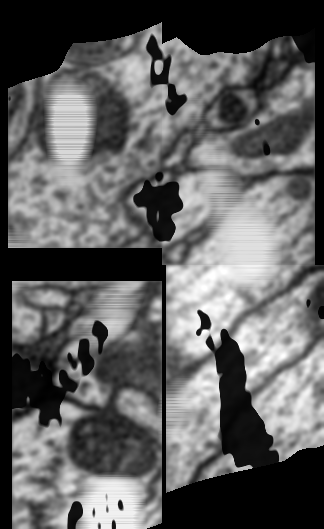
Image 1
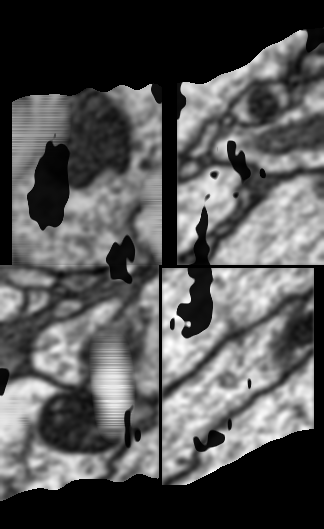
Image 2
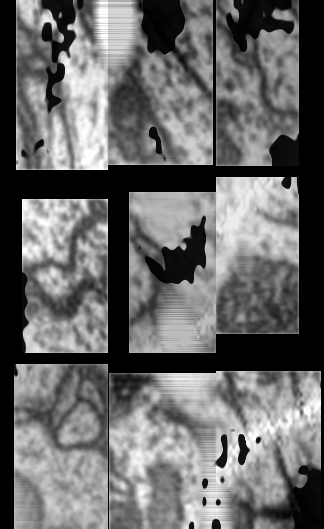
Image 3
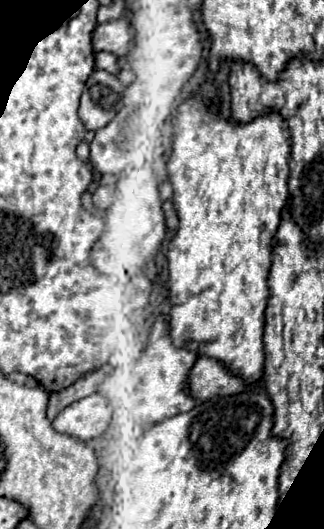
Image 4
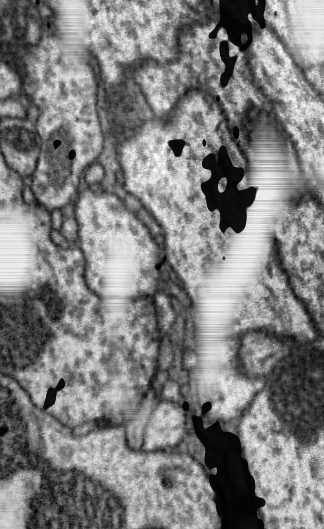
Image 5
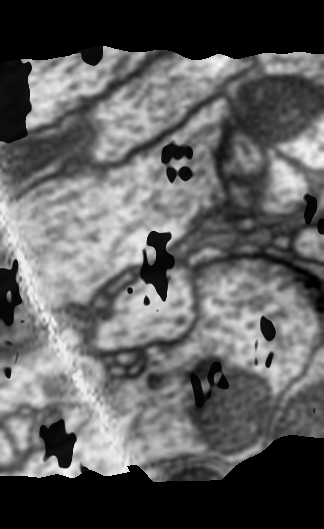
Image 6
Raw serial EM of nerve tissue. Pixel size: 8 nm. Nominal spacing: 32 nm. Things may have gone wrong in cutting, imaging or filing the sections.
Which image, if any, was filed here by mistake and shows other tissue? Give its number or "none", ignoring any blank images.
none

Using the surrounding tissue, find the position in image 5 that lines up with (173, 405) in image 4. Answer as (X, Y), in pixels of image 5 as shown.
(247, 389)

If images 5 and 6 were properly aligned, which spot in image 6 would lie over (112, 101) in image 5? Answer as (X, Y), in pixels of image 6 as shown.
(13, 334)

